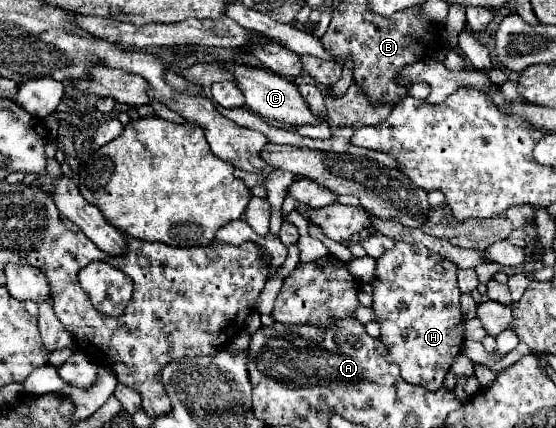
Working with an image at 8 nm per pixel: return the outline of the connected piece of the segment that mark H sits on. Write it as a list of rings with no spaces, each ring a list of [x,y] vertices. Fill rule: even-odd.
[[[395,242],[391,250],[387,250],[381,258],[377,258],[375,278],[373,278],[373,312],[381,326],[379,340],[389,350],[387,360],[395,362],[401,370],[401,376],[411,382],[425,386],[427,390],[435,392],[443,386],[445,374],[457,354],[461,354],[463,346],[463,316],[459,310],[459,288],[457,288],[457,266],[431,252],[423,244],[407,244]]]

